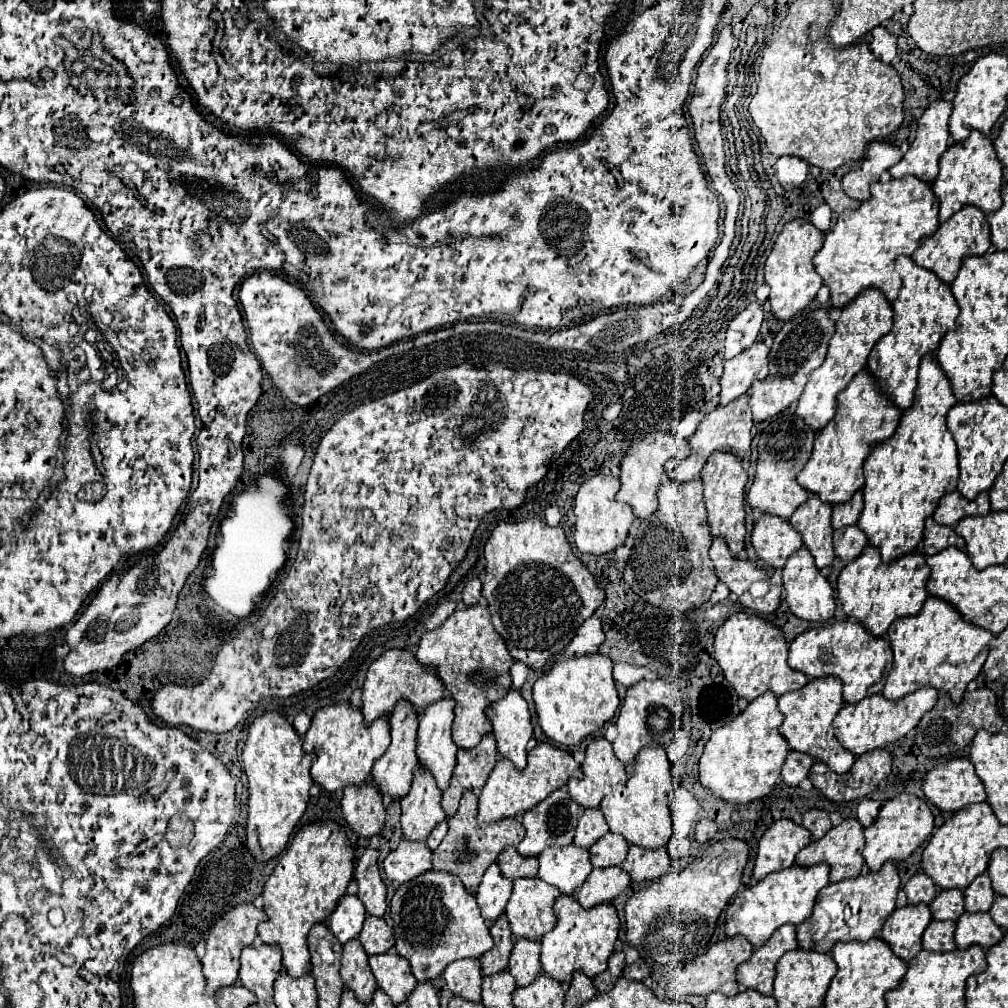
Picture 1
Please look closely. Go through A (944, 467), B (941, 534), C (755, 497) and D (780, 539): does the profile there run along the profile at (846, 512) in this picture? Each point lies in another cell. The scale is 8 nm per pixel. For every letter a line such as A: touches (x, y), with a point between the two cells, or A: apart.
A: touches (863, 505)
B: apart
C: apart
D: apart

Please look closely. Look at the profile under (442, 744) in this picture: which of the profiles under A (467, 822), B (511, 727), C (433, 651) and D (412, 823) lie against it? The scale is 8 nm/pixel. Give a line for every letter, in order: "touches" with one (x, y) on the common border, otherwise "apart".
A: apart
B: apart
C: touches (453, 719)
D: touches (432, 776)

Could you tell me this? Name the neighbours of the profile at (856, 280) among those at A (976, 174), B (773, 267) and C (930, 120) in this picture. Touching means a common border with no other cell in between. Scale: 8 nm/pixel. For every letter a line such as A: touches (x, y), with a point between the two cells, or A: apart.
A: touches (939, 202)
B: touches (813, 261)
C: touches (915, 176)

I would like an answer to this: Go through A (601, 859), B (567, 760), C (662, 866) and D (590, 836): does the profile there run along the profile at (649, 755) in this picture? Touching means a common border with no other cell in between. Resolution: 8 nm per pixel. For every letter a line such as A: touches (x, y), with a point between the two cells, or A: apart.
A: touches (619, 835)
B: apart
C: touches (647, 847)
D: touches (604, 817)

